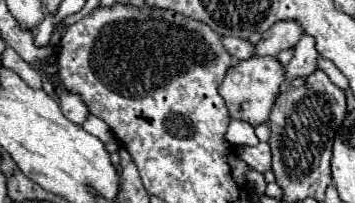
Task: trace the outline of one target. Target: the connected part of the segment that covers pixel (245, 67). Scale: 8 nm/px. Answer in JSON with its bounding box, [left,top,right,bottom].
[219,56,285,126]

